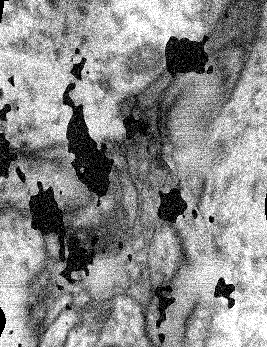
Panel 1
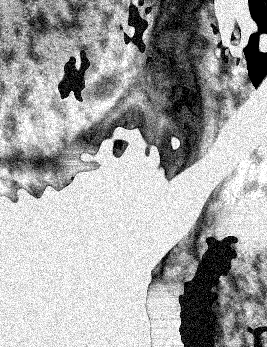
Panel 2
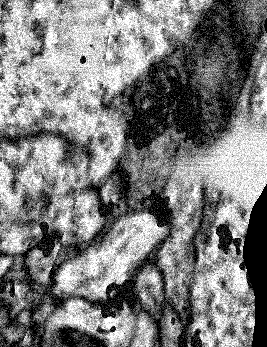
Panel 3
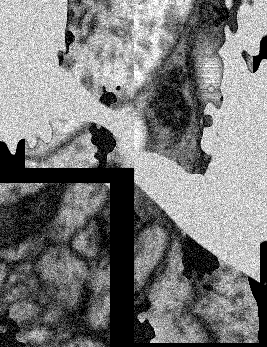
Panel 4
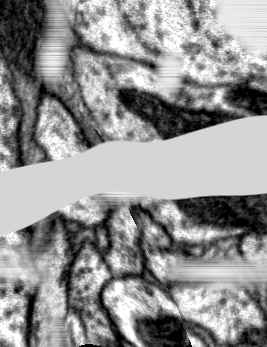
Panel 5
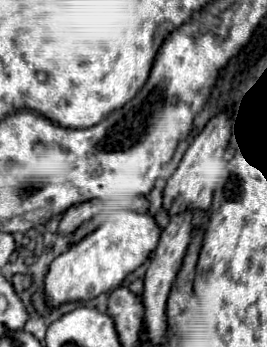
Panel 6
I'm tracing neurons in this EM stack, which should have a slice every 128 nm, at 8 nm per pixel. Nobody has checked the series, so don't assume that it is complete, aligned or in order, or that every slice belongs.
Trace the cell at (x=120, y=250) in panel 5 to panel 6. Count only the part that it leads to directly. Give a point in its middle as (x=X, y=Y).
(x=124, y=307)

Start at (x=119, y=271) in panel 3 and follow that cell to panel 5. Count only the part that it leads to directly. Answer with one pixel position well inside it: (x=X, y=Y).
(x=54, y=129)

